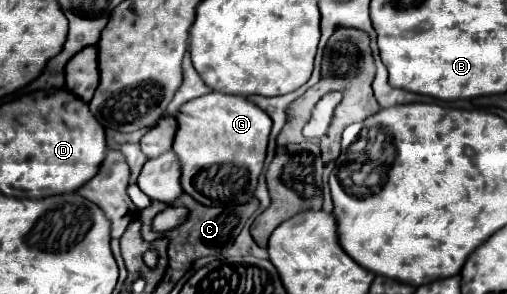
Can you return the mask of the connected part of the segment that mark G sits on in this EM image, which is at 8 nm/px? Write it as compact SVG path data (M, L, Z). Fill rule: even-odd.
M209 93L181 105L173 153L181 161L181 187L203 205L241 205L253 197L263 169L271 117L249 99Z

